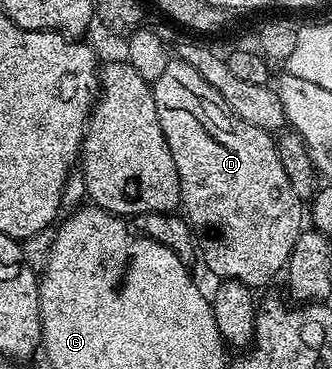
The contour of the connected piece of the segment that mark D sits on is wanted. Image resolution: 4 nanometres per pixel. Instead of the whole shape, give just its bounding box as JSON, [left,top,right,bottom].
[153,59,305,287]

